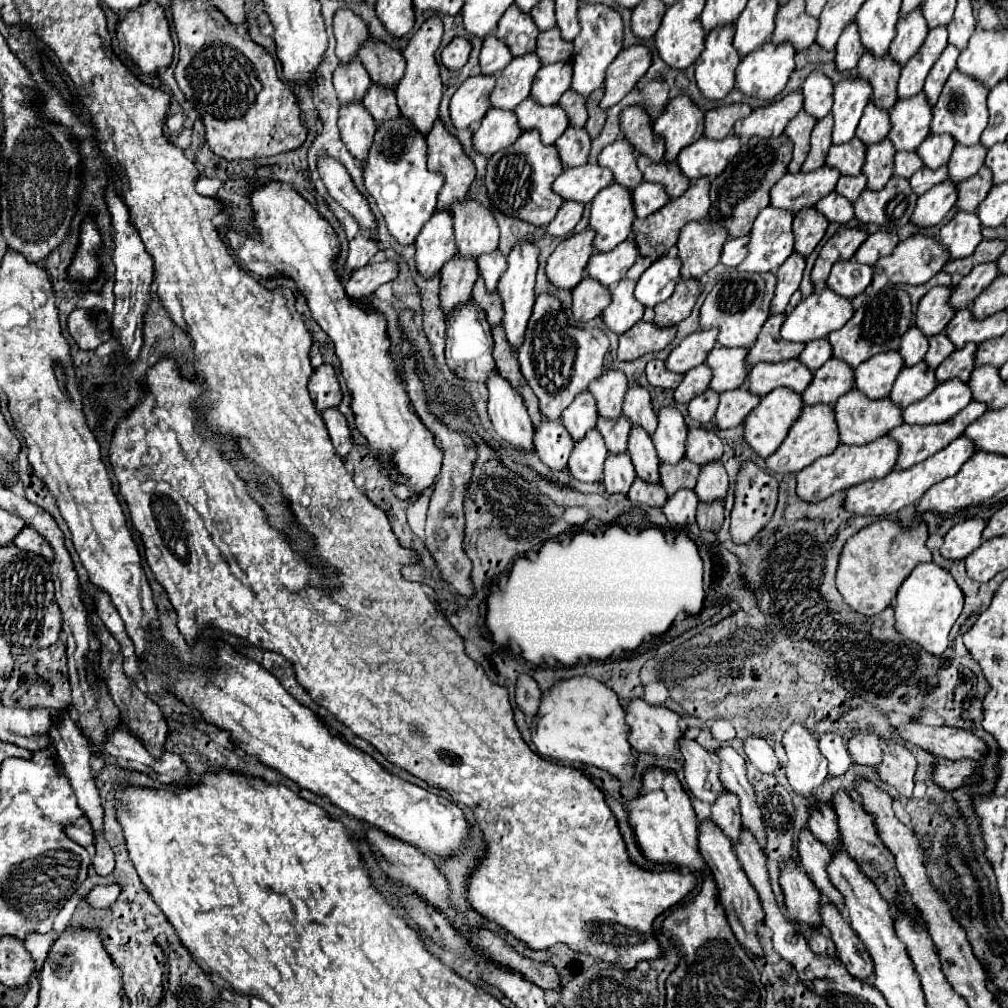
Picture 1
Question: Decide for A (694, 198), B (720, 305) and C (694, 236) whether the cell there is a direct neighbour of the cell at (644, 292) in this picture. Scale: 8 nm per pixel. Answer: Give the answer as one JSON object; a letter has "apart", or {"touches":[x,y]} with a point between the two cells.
{"A":{"touches":[661,258]},"B":"apart","C":{"touches":[680,262]}}

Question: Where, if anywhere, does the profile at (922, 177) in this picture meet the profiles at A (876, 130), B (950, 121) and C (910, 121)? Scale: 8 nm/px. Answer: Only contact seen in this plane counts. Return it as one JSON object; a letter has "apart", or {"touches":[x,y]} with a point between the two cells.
{"A":"apart","B":"apart","C":"apart"}

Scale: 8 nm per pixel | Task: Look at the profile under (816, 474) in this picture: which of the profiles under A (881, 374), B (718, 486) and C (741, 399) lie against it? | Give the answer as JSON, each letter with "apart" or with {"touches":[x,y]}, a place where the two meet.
{"A":"apart","B":"apart","C":"apart"}

